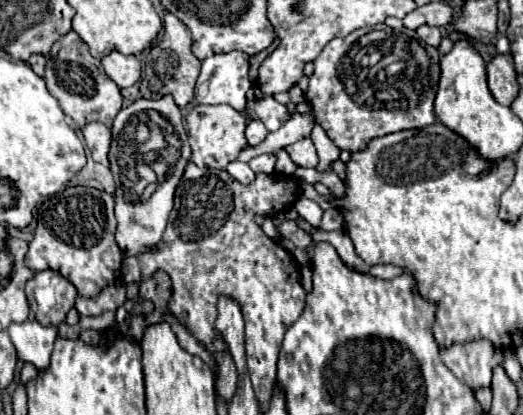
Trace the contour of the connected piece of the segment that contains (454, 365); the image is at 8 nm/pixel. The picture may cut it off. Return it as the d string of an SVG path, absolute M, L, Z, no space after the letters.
M488 340L440 348L440 356L442 362L450 368L450 372L472 390L490 386L492 368L502 364L504 360L502 350L494 348Z

